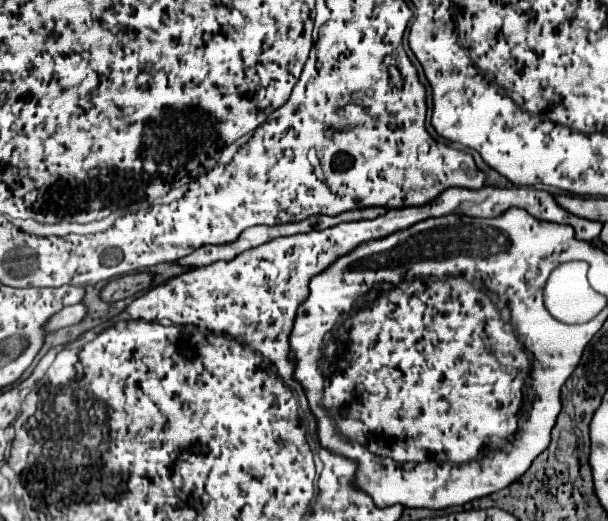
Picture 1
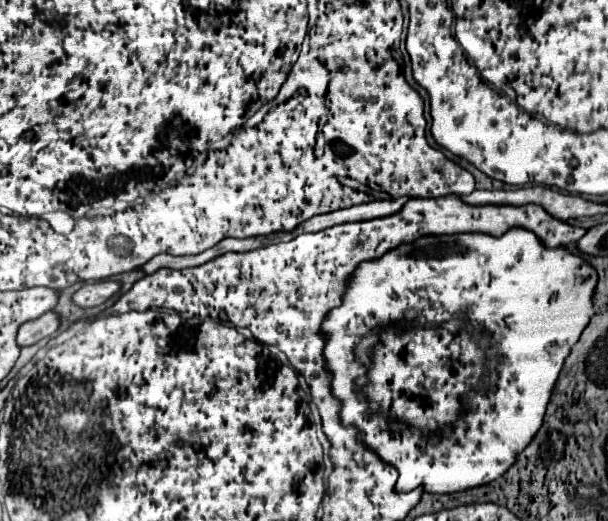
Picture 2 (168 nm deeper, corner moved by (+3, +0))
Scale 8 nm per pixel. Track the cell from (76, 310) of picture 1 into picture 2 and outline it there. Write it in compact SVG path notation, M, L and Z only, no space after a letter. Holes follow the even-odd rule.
M46 312L40 318L34 318L30 322L24 322L18 328L18 344L20 346L32 346L36 342L40 342L42 338L52 336L58 330L58 316L54 312Z

